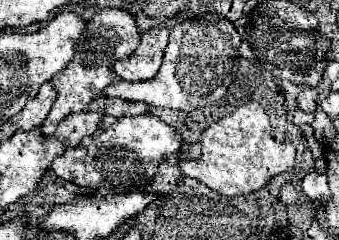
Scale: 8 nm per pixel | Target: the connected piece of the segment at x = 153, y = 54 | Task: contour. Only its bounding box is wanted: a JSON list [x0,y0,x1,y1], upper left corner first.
[113,28,165,80]

